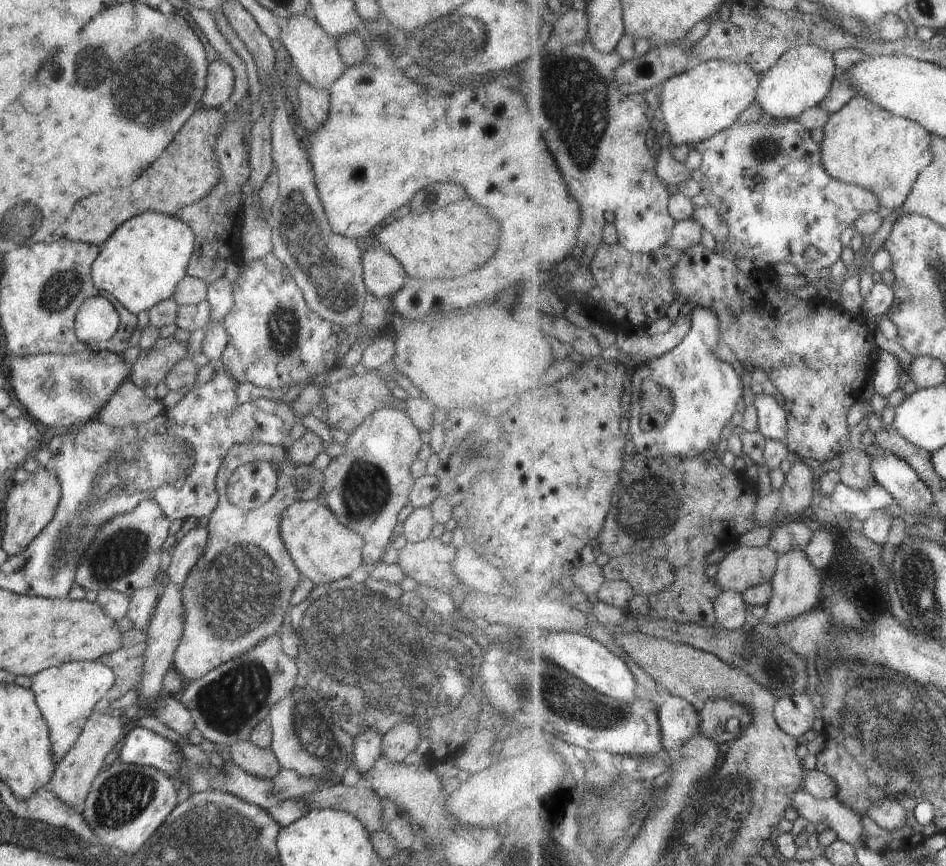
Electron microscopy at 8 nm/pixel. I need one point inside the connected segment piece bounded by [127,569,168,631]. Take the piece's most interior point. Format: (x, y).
(142, 602)

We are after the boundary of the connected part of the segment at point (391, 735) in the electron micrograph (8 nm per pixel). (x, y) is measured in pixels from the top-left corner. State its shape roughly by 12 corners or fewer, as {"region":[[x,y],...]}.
{"region":[[397,722],[381,736],[381,754],[402,763],[421,736],[413,722]]}

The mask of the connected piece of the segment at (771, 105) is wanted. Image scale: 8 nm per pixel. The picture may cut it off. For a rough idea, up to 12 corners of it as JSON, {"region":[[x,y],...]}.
{"region":[[802,44],[762,76],[764,119],[798,119],[838,76],[834,53]]}

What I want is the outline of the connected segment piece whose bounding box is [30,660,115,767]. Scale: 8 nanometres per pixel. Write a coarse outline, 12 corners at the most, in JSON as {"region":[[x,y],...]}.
{"region":[[100,660],[31,679],[57,767],[114,686]]}

